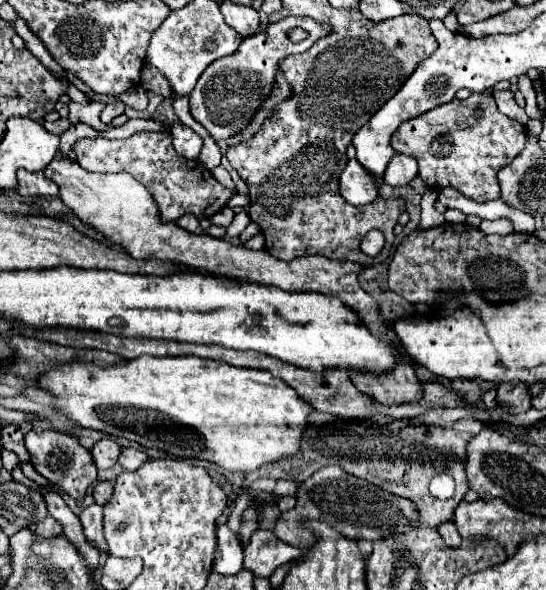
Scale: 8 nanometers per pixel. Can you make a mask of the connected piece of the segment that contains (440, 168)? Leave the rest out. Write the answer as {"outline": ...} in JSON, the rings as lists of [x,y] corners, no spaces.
{"outline":[[[471,94],[465,100],[441,104],[415,120],[403,122],[391,136],[391,146],[399,154],[409,154],[419,162],[419,178],[431,188],[455,188],[475,202],[499,198],[497,172],[507,166],[527,142],[527,130],[517,120],[497,110],[491,94]]]}

